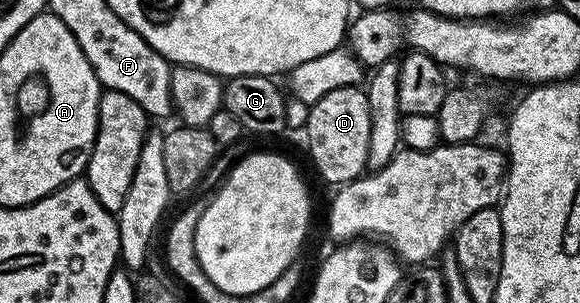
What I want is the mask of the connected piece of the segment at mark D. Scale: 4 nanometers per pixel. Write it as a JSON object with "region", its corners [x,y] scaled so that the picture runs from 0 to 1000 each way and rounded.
{"region":[[[607,281],[584,287],[584,300],[571,300],[557,314],[550,340],[533,350],[533,389],[522,422],[524,446],[533,449],[533,505],[540,515],[540,545],[547,571],[574,617],[600,611],[616,594],[633,558],[633,485],[640,472],[640,366],[636,363],[636,310],[628,290]]]}

